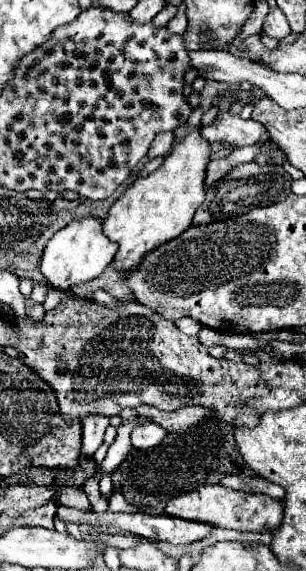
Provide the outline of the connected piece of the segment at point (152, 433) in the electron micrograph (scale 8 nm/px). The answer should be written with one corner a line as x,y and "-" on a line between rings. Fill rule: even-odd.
145,423
133,429
131,443
135,449
151,449
151,445
159,445
159,441
167,435
167,431
157,423

